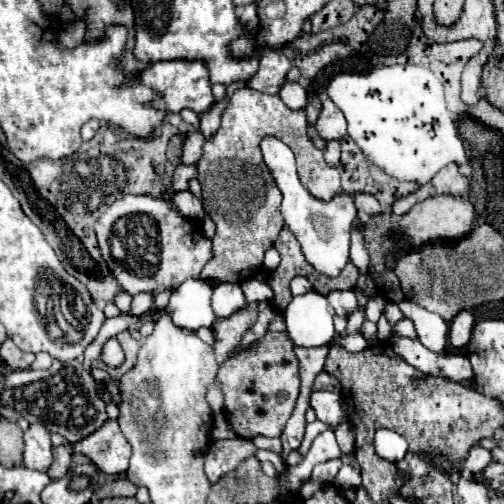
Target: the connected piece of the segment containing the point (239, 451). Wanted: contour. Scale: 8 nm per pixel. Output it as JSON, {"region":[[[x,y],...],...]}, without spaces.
{"region":[[[214,440],[206,454],[206,476],[216,482],[254,452],[256,446],[250,440]]]}

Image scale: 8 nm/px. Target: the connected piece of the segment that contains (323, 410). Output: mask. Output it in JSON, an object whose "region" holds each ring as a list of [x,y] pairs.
{"region":[[[312,392],[310,406],[316,410],[318,420],[326,424],[328,430],[336,430],[346,420],[346,406],[340,394],[336,392]]]}

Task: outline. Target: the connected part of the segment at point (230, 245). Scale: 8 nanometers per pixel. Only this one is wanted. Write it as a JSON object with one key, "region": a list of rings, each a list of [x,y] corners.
{"region":[[[240,88],[232,94],[228,100],[228,106],[222,114],[222,124],[218,132],[204,144],[204,154],[200,158],[198,166],[198,182],[202,186],[202,204],[206,214],[214,220],[216,224],[216,234],[212,240],[212,258],[200,272],[202,280],[214,280],[214,282],[232,282],[240,284],[252,274],[256,274],[262,268],[262,258],[264,252],[274,244],[278,238],[278,232],[284,228],[284,220],[280,214],[280,200],[282,194],[278,192],[278,186],[274,184],[274,178],[270,176],[270,170],[266,168],[260,152],[260,140],[264,136],[278,136],[285,142],[294,153],[298,161],[297,171],[304,186],[310,186],[310,192],[318,196],[320,200],[332,200],[340,188],[340,172],[334,166],[328,166],[322,150],[318,150],[308,134],[306,134],[306,114],[302,110],[290,110],[280,96],[270,96],[252,88]]]}

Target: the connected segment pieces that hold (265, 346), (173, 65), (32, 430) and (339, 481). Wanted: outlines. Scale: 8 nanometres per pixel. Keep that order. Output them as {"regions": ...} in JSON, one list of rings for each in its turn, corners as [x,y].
{"regions":[[[[266,332],[254,346],[230,354],[218,366],[216,382],[224,396],[224,414],[238,436],[280,436],[300,392],[298,360],[292,340],[286,332]]],[[[164,60],[164,62],[154,62],[150,68],[146,68],[144,72],[136,74],[140,76],[140,80],[154,88],[156,92],[160,92],[162,96],[158,100],[154,100],[154,108],[162,108],[166,112],[180,112],[184,108],[190,108],[198,114],[210,110],[214,106],[214,96],[210,90],[210,82],[208,82],[208,66],[204,64],[204,60]]],[[[34,422],[24,432],[24,466],[30,470],[48,470],[52,464],[52,442],[50,442],[50,430]]],[[[342,466],[338,476],[334,478],[334,484],[338,488],[348,488],[348,486],[362,486],[362,480],[360,480],[360,474],[352,466]]]]}

